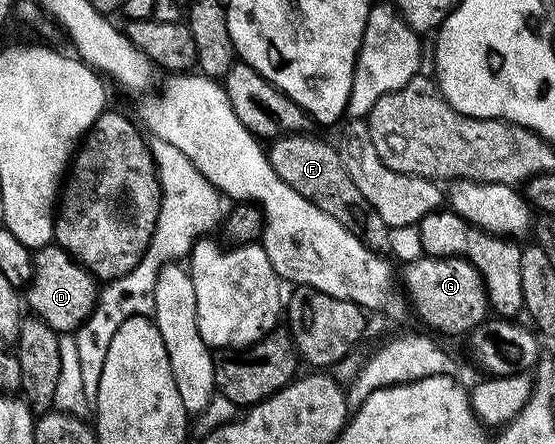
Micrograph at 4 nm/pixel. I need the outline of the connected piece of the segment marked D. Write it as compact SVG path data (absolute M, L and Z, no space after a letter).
M58 244L42 246L34 251L35 267L31 283L25 288L25 302L31 305L30 313L39 317L60 336L70 335L94 312L100 283L75 261Z

